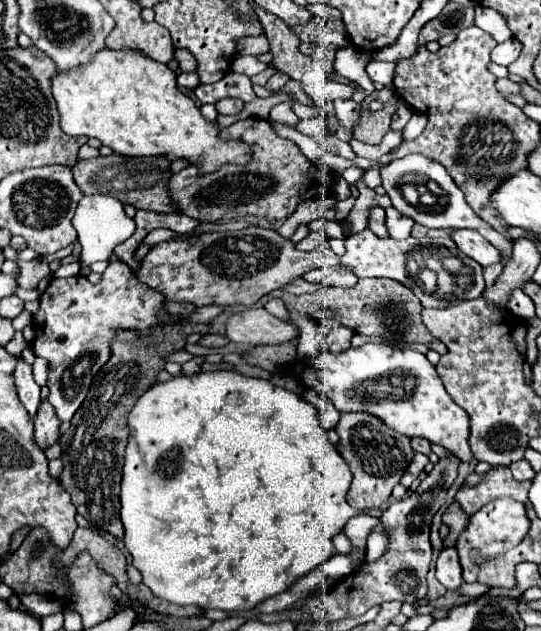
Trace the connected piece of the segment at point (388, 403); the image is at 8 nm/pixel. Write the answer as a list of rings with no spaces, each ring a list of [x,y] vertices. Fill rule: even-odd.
[[[366,342],[358,348],[348,348],[340,354],[328,354],[322,352],[316,358],[304,360],[304,362],[292,362],[288,368],[288,374],[294,376],[298,382],[302,382],[306,388],[316,390],[324,400],[332,402],[338,412],[366,412],[376,418],[380,418],[388,428],[414,438],[426,438],[432,444],[440,444],[462,462],[472,458],[470,446],[468,446],[468,414],[450,398],[446,392],[440,376],[436,374],[436,368],[424,358],[424,354],[410,350],[410,348],[392,348],[390,344],[376,344]],[[394,372],[406,372],[414,378],[414,388],[410,390],[410,396],[402,400],[392,398],[374,398],[374,396],[360,396],[358,386],[364,380],[372,378],[384,378]]]

